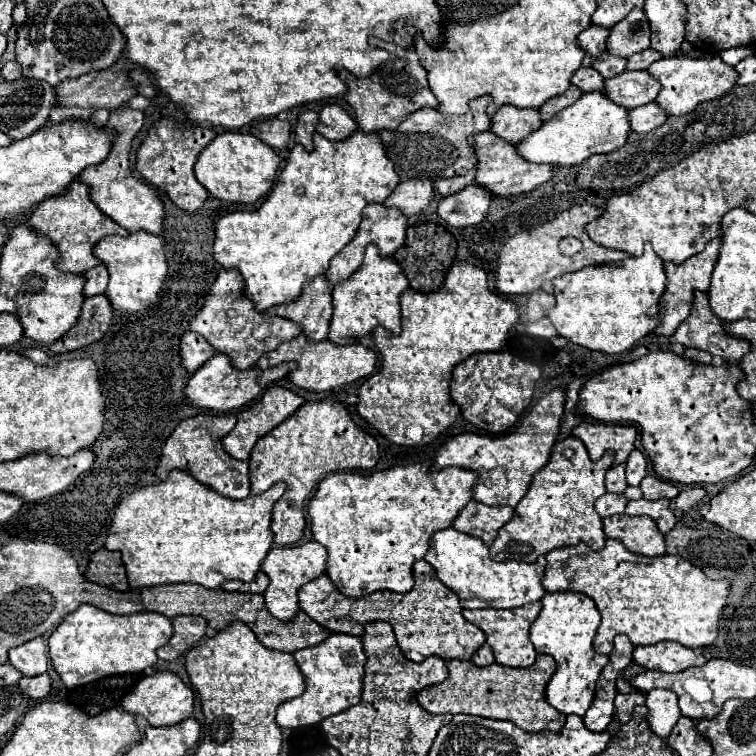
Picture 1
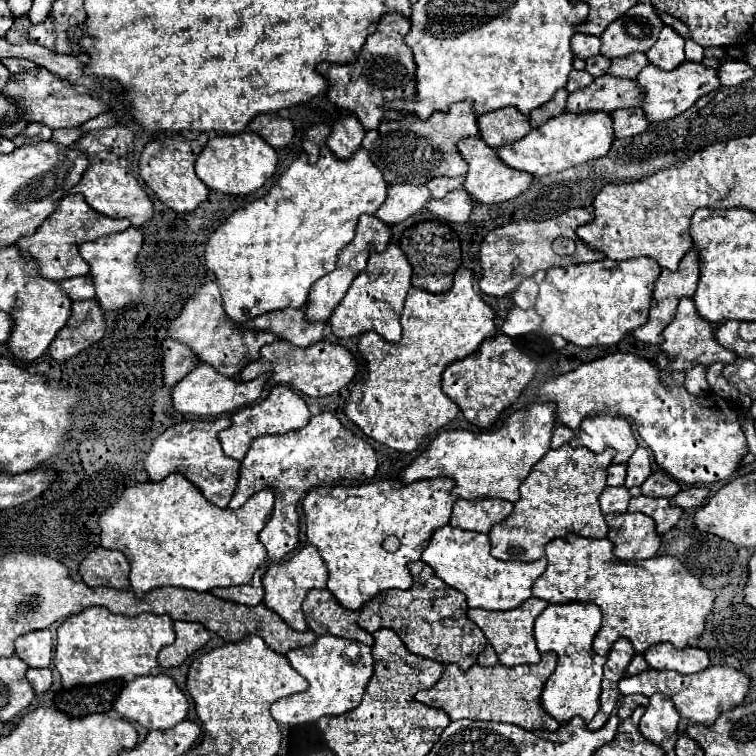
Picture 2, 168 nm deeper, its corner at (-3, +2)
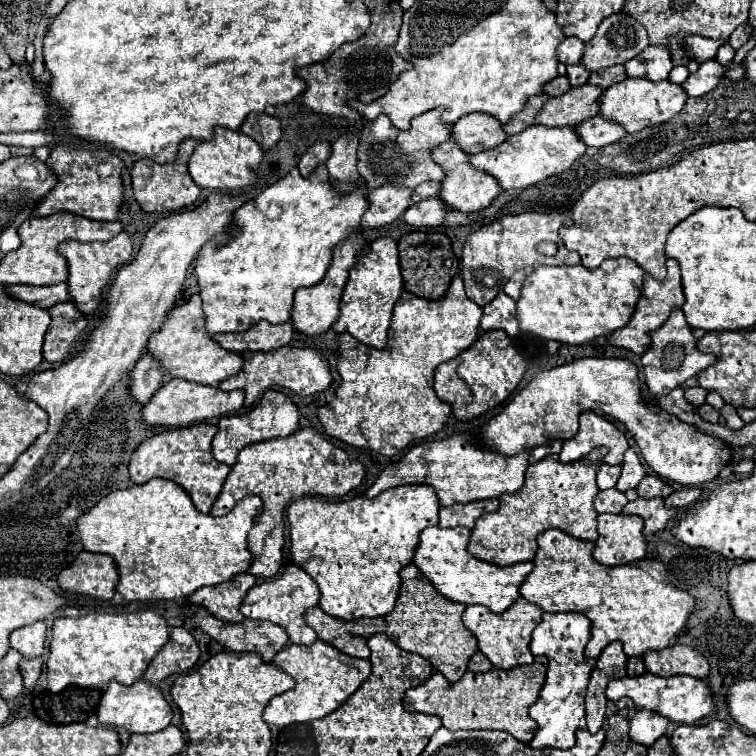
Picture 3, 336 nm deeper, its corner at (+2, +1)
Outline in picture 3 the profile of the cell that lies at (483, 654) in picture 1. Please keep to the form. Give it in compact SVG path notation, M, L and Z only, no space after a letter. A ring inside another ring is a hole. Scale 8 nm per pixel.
M477 651L477 653L469 659L469 671L475 671L475 673L487 673L487 671L491 671L491 669L493 669L491 661L489 661L481 651Z

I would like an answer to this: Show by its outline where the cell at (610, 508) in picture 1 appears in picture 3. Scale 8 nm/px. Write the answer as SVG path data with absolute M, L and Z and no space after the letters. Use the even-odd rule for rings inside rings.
M605 489L605 491L599 491L595 497L597 513L621 513L625 503L627 503L627 497L619 489Z

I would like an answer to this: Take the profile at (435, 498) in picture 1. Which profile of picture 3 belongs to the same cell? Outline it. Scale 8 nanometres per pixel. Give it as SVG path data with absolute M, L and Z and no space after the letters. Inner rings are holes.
M399 485L379 493L373 499L357 495L337 503L311 495L299 497L287 509L291 533L291 559L317 581L321 591L319 607L325 613L345 621L387 615L393 609L401 589L399 571L413 561L421 529L437 525L439 509L439 497L431 485Z

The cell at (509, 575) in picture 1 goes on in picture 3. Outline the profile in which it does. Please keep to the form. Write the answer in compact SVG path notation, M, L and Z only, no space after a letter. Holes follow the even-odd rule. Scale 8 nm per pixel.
M467 527L423 529L413 563L435 585L435 589L447 599L453 599L463 605L485 605L487 609L501 613L521 597L519 587L527 579L527 575L533 571L535 565L531 561L515 563L511 567L491 565L469 553L467 549L469 541L471 541L471 529Z

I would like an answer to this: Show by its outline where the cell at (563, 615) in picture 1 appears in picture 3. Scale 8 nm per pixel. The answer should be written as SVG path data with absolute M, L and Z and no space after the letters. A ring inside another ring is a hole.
M543 613L541 623L533 631L531 651L549 659L545 685L539 699L529 707L531 719L539 725L533 741L529 743L535 749L569 749L575 745L575 731L585 729L585 691L589 685L589 675L595 667L595 659L589 659L583 653L591 637L589 625L591 623L583 613Z

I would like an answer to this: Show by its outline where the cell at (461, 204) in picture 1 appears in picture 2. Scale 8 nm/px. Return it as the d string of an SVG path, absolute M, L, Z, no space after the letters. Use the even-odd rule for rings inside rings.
M456 190L440 200L428 200L424 208L444 224L462 224L470 216L472 198L466 190Z

